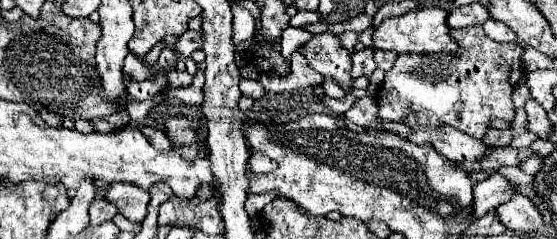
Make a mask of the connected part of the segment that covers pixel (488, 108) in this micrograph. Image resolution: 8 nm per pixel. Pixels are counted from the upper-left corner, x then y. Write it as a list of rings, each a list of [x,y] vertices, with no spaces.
[[[482,25],[450,29],[450,37],[458,43],[458,53],[398,55],[376,93],[378,119],[402,123],[410,129],[452,125],[474,139],[482,139],[494,119],[514,119],[512,91],[522,79],[520,57],[524,49],[518,43],[492,41]]]

